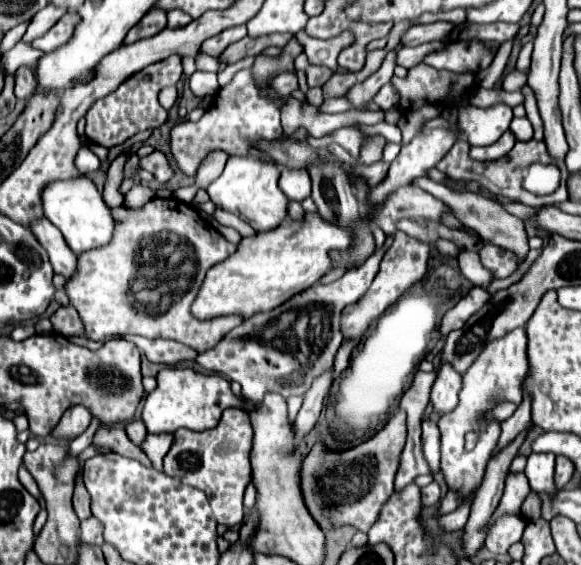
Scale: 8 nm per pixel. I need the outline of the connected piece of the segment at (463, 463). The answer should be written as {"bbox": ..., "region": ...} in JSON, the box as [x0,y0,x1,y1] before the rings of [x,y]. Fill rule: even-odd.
{"bbox":[437,328,527,506],"region":[[[517,328],[517,330],[509,332],[507,336],[493,340],[479,354],[479,358],[463,374],[457,408],[437,420],[439,432],[441,432],[441,472],[443,472],[447,490],[451,490],[459,496],[459,506],[465,504],[481,486],[485,466],[487,466],[491,452],[497,446],[497,440],[501,434],[501,422],[483,420],[483,416],[489,414],[501,402],[519,404],[521,394],[523,394],[523,390],[521,390],[523,376],[527,376],[527,336],[525,336],[525,328]],[[479,428],[483,428],[485,432],[479,434],[475,448],[465,450],[467,432],[477,432]]]}

